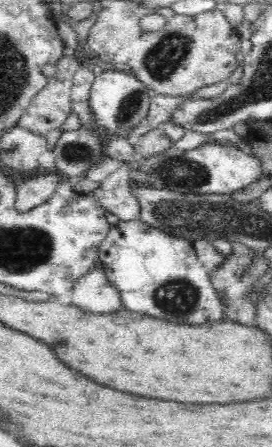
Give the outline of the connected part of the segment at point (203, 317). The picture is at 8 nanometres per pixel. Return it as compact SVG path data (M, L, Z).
M120 220L111 226L99 249L103 274L116 287L122 307L191 325L225 321L221 292L212 287L209 273L217 270L226 257L203 239L188 241L169 236L140 220Z

